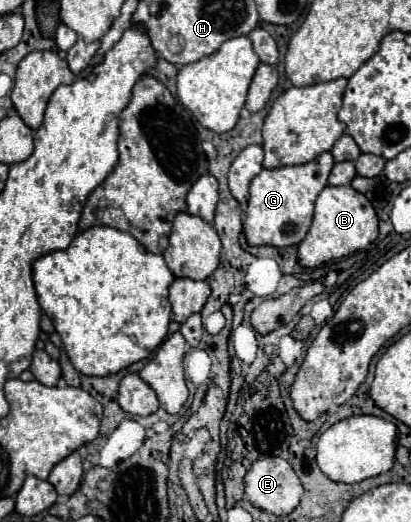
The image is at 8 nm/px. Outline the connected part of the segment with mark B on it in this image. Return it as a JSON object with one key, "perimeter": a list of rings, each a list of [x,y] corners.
{"perimeter":[[[351,185],[343,187],[325,187],[315,201],[315,217],[309,233],[299,243],[297,257],[301,267],[319,267],[327,261],[341,259],[353,251],[365,249],[369,243],[377,239],[377,215],[373,205],[363,197],[363,193],[355,191]]]}

